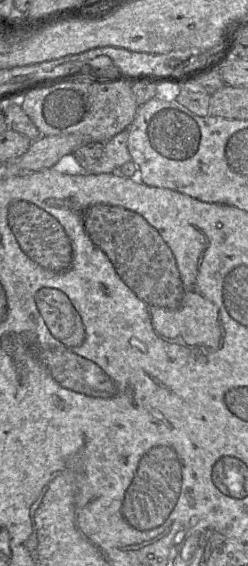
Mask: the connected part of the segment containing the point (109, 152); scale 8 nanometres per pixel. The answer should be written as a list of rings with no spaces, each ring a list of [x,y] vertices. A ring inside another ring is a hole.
[[[128,130],[116,134],[109,141],[104,142],[104,153],[102,158],[93,166],[83,168],[82,174],[101,174],[118,172],[118,169],[132,157],[127,148]]]

